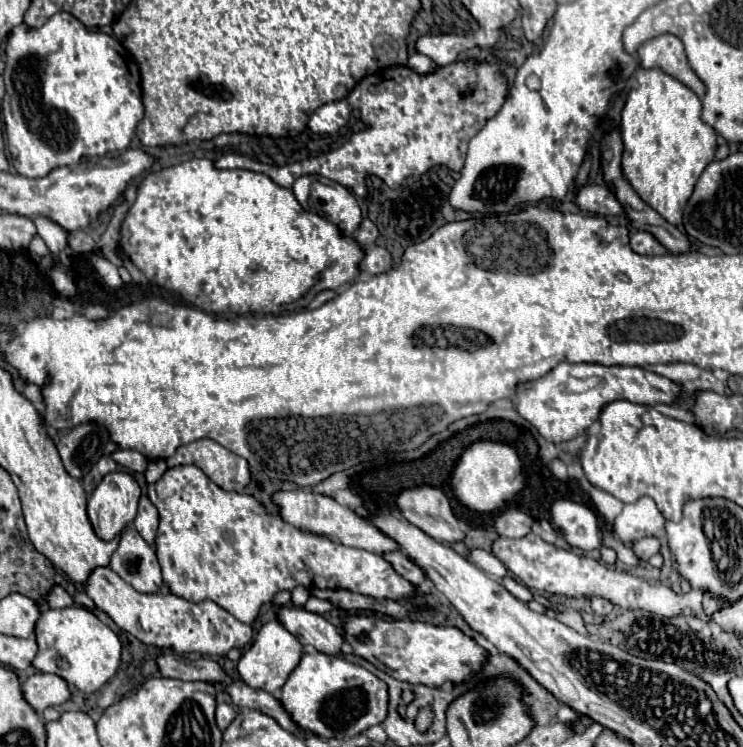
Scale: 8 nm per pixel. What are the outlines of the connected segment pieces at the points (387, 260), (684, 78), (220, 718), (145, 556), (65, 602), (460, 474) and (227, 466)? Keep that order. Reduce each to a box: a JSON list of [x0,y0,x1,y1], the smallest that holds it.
[[359,245,391,275],[639,35,705,97],[215,703,235,731],[109,527,163,593],[47,585,73,609],[451,441,525,513],[167,439,251,493]]

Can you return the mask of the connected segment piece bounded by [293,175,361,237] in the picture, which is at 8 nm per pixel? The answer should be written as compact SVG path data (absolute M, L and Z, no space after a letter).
M299 177L293 183L293 193L305 211L311 211L337 225L345 237L351 237L351 233L361 223L361 209L353 193L327 177Z

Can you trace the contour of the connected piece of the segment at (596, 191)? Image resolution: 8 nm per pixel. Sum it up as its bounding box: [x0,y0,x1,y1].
[575,185,625,217]

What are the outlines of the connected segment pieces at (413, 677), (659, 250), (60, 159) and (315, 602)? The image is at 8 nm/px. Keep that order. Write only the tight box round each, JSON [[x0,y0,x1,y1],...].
[[343,615,487,687],[631,231,669,255],[1,13,143,177],[305,597,333,613]]

